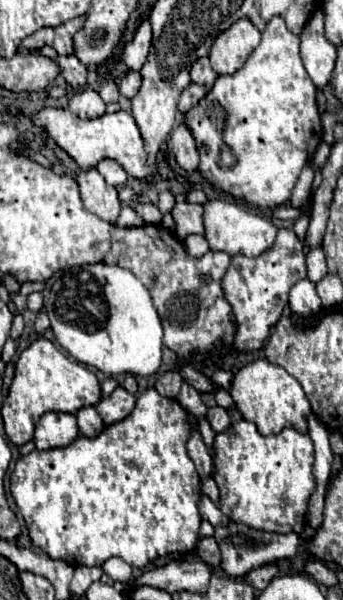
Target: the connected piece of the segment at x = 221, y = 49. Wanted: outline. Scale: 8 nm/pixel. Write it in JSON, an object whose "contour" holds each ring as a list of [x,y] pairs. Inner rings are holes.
{"contour":[[[237,20],[231,28],[221,32],[221,36],[215,38],[209,60],[213,64],[213,70],[217,74],[233,74],[237,72],[249,54],[259,46],[261,32],[253,26],[251,20]]]}

